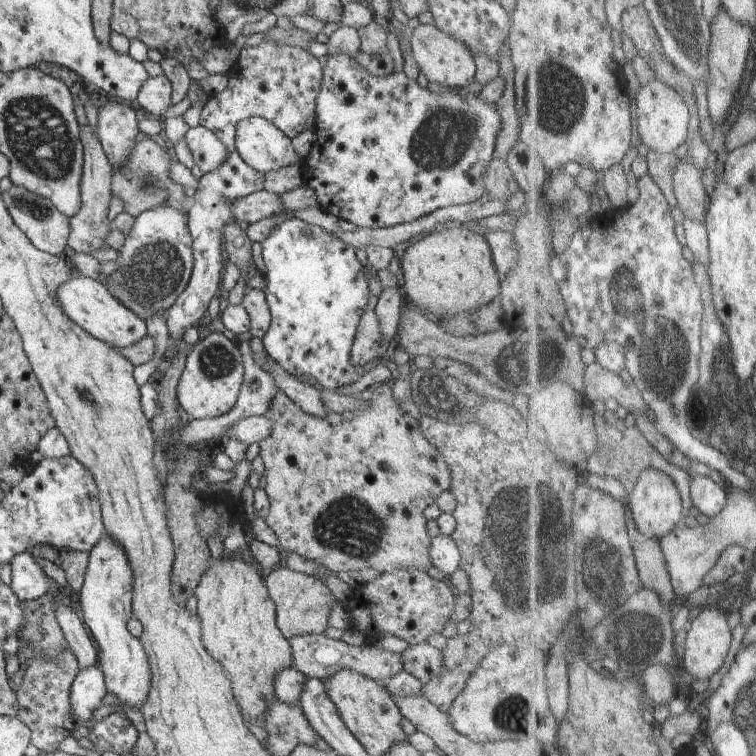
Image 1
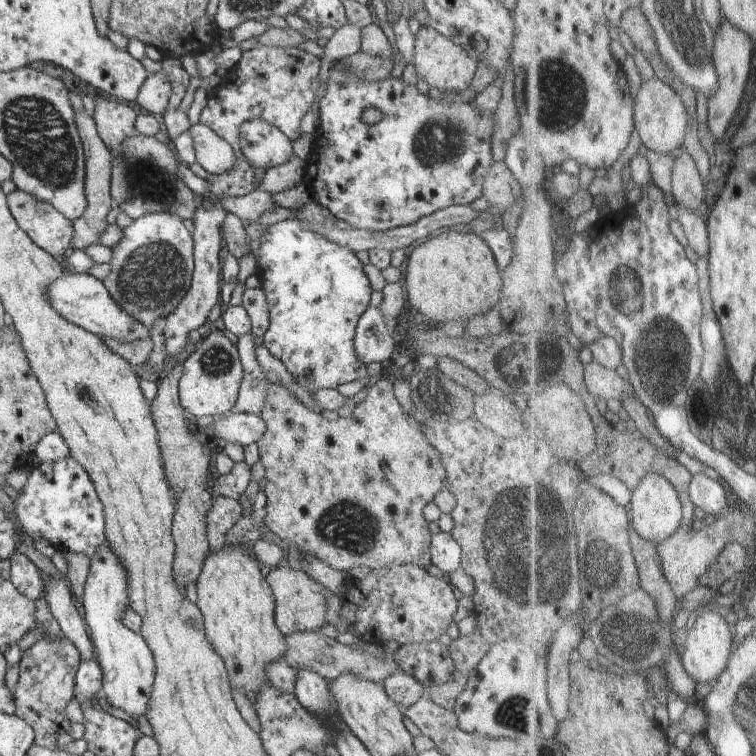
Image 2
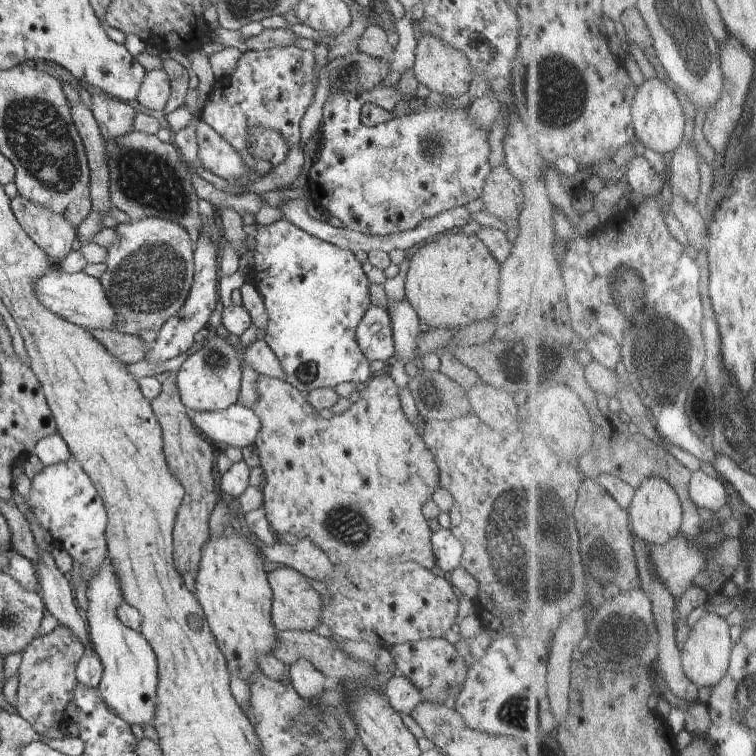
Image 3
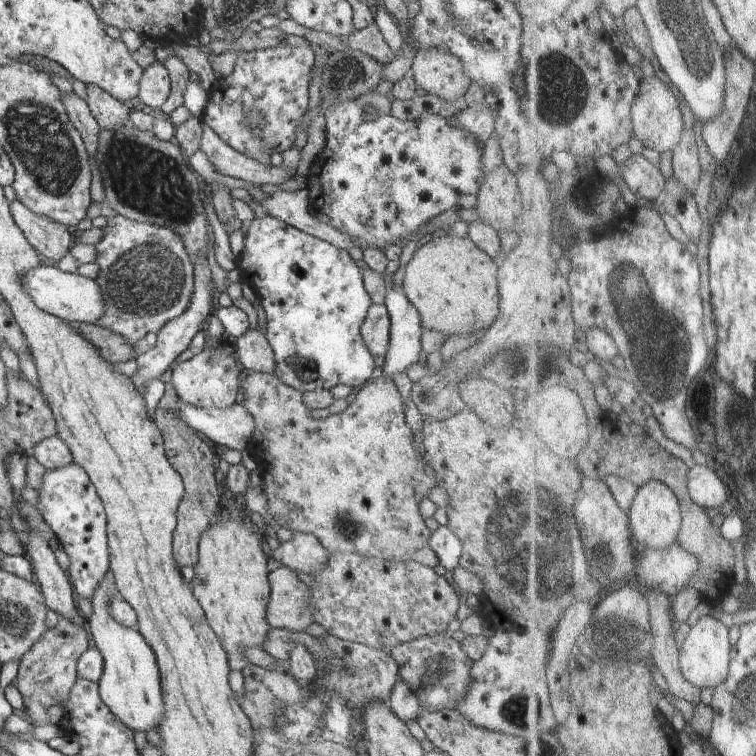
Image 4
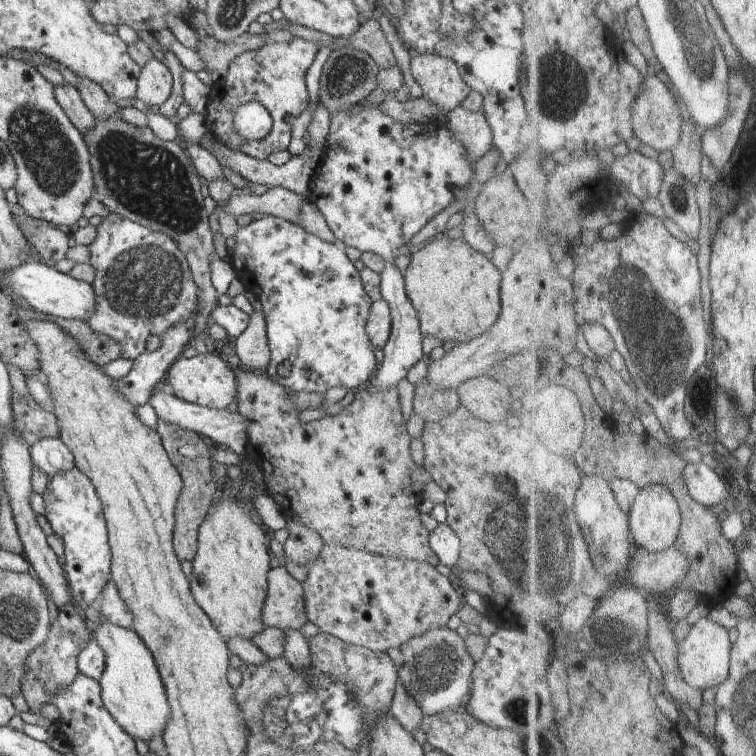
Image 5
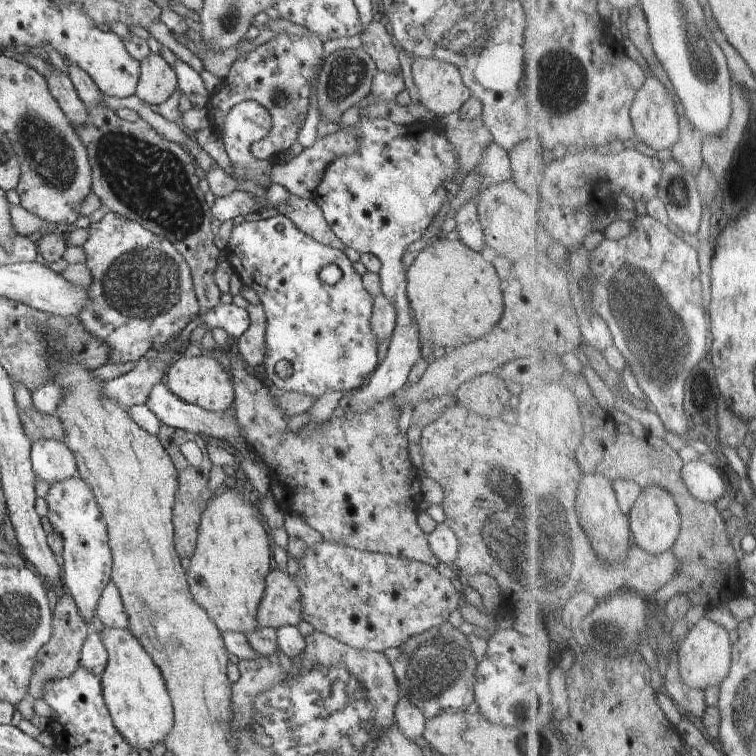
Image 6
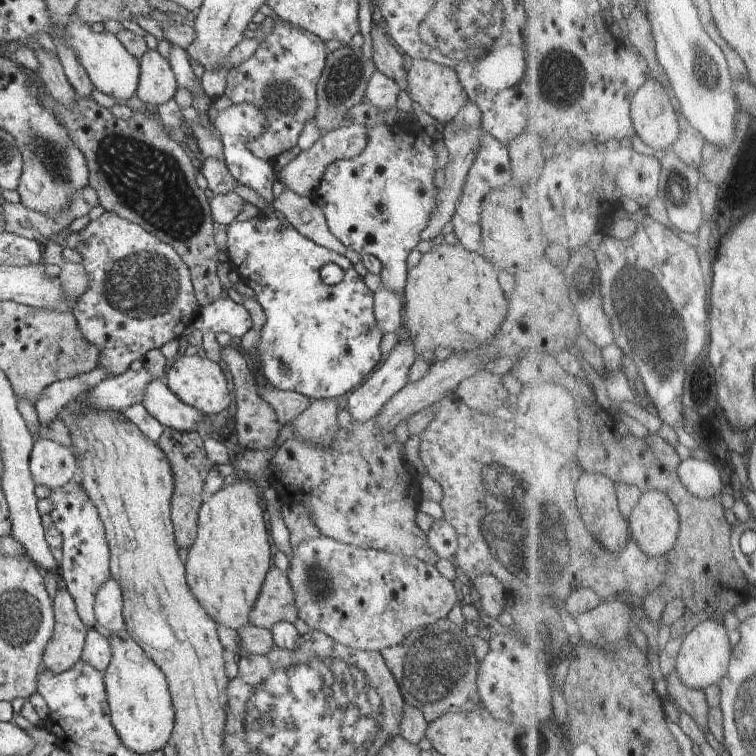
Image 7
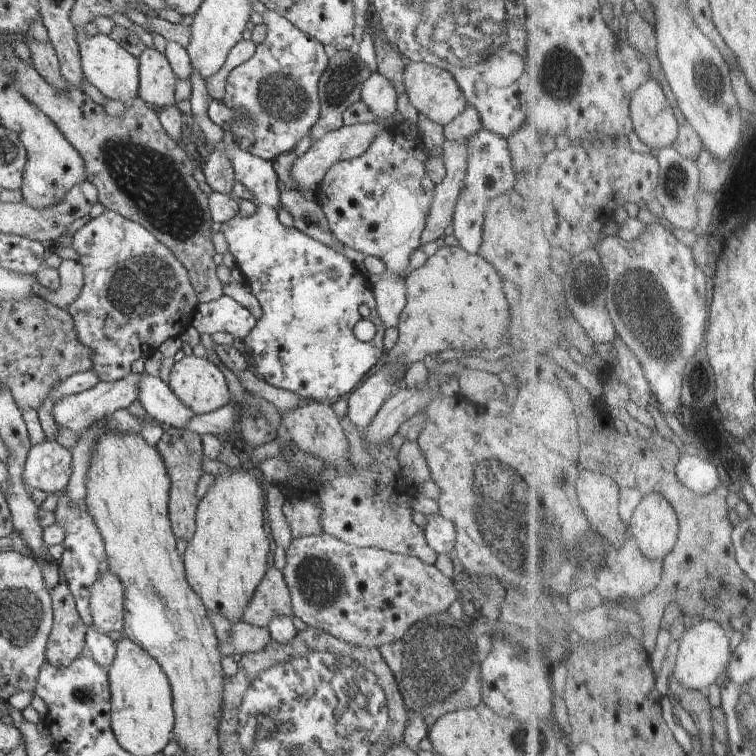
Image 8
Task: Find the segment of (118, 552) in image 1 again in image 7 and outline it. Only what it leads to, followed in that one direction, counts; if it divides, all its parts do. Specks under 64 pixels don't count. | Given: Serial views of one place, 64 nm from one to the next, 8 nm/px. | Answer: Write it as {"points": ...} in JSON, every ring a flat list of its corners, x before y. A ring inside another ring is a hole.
{"points":[[118,631,107,639,112,656,104,672,104,684,112,726,126,748,138,755,151,754,167,745,174,726,175,712,168,681,152,658,125,631]]}

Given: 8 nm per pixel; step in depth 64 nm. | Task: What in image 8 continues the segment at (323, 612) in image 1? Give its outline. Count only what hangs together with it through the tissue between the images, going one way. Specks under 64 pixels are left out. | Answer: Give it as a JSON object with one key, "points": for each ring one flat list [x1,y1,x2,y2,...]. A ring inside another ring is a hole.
{"points":[[270,566,246,607,242,621,255,627,267,627,277,616,293,616,292,598,283,571]]}

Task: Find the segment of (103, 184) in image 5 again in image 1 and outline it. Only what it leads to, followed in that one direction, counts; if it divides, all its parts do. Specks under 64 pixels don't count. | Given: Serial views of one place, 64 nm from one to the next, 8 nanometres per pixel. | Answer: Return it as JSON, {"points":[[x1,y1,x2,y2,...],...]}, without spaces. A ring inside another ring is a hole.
{"points":[[150,136,138,140,134,144,130,158,126,164,122,164,120,170,112,173,112,195,118,196,124,202,124,211,134,217,142,212,158,206,172,206,181,208,180,203,185,200,184,186,176,184,170,178,170,156,164,152,164,148,155,143]]}

